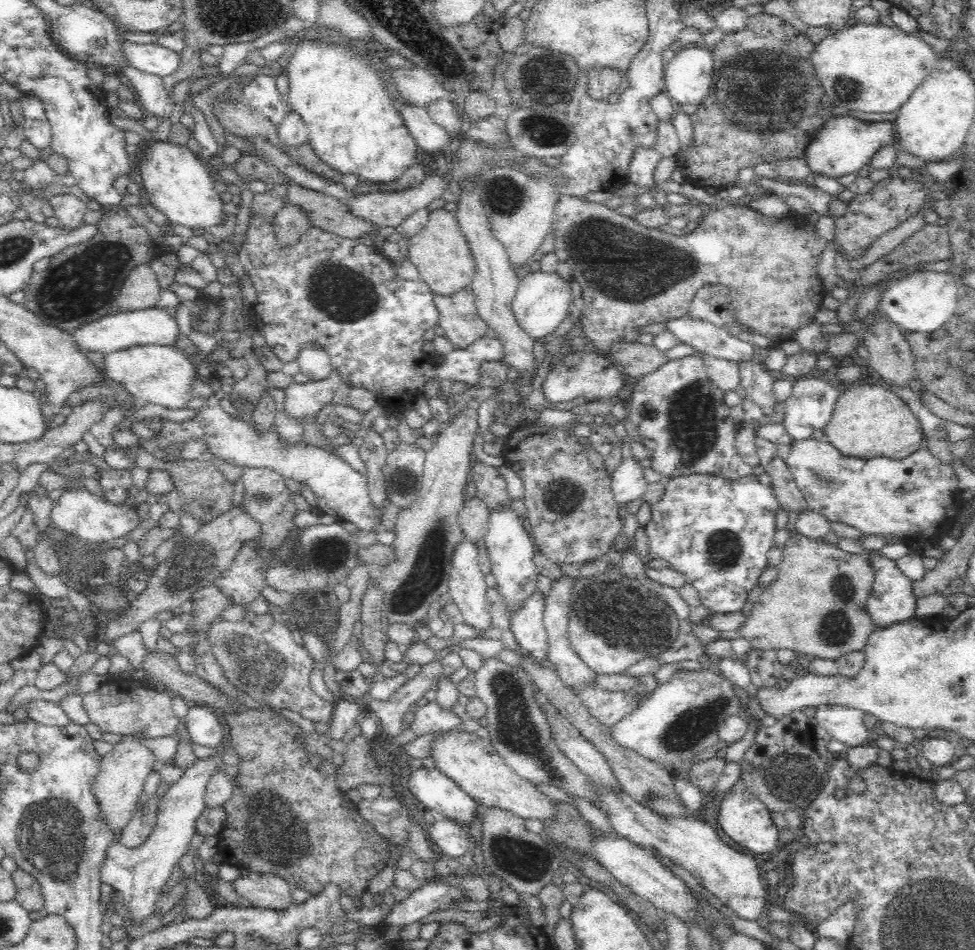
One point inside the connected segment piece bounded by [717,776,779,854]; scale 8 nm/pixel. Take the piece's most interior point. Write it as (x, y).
(745, 819)

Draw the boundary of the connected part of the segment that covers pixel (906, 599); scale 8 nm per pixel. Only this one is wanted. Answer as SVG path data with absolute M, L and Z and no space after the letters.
M865 550L864 556L870 561L875 572L871 594L866 609L875 627L890 628L891 625L904 623L916 616L917 598L913 596L912 582L899 568L896 561L885 557L880 550Z

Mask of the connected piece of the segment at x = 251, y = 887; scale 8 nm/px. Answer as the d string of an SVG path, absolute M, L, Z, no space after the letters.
M251 872L248 876L238 876L231 884L234 886L236 893L249 900L254 907L280 910L296 904L291 895L292 888L280 876Z

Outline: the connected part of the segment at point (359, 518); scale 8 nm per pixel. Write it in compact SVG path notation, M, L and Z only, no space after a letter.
M208 396L206 406L198 410L196 418L186 422L172 422L166 419L161 433L164 446L172 442L188 442L190 438L202 438L212 454L221 456L226 462L242 466L266 466L272 468L283 478L294 478L298 482L306 482L314 492L317 506L328 516L333 516L336 522L342 520L352 522L360 530L373 530L379 520L376 507L372 504L366 475L356 471L349 463L326 449L314 445L300 444L284 447L278 432L274 428L266 432L258 432L254 424L248 424L243 419L236 419L222 409L216 396Z

